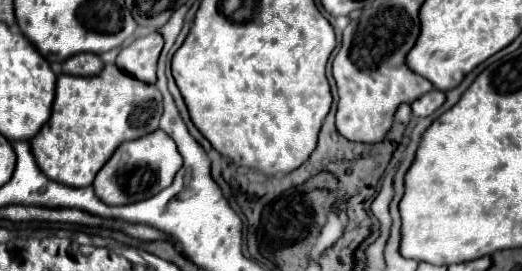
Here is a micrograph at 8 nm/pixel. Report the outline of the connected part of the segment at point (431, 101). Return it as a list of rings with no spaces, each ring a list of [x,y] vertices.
[[[431,90],[431,92],[423,94],[419,100],[415,100],[411,104],[411,108],[413,108],[415,116],[423,116],[425,118],[425,116],[431,116],[437,108],[441,108],[443,102],[445,102],[445,92]]]

